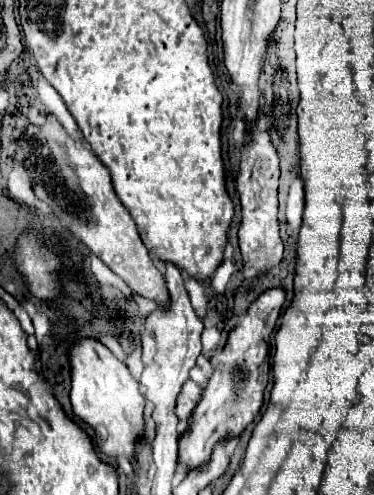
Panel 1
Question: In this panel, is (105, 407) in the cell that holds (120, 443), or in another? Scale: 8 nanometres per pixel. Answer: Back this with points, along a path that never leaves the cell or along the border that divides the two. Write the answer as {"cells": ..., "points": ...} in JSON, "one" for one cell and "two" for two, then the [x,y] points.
{"cells":"one","points":[[121,422]]}

